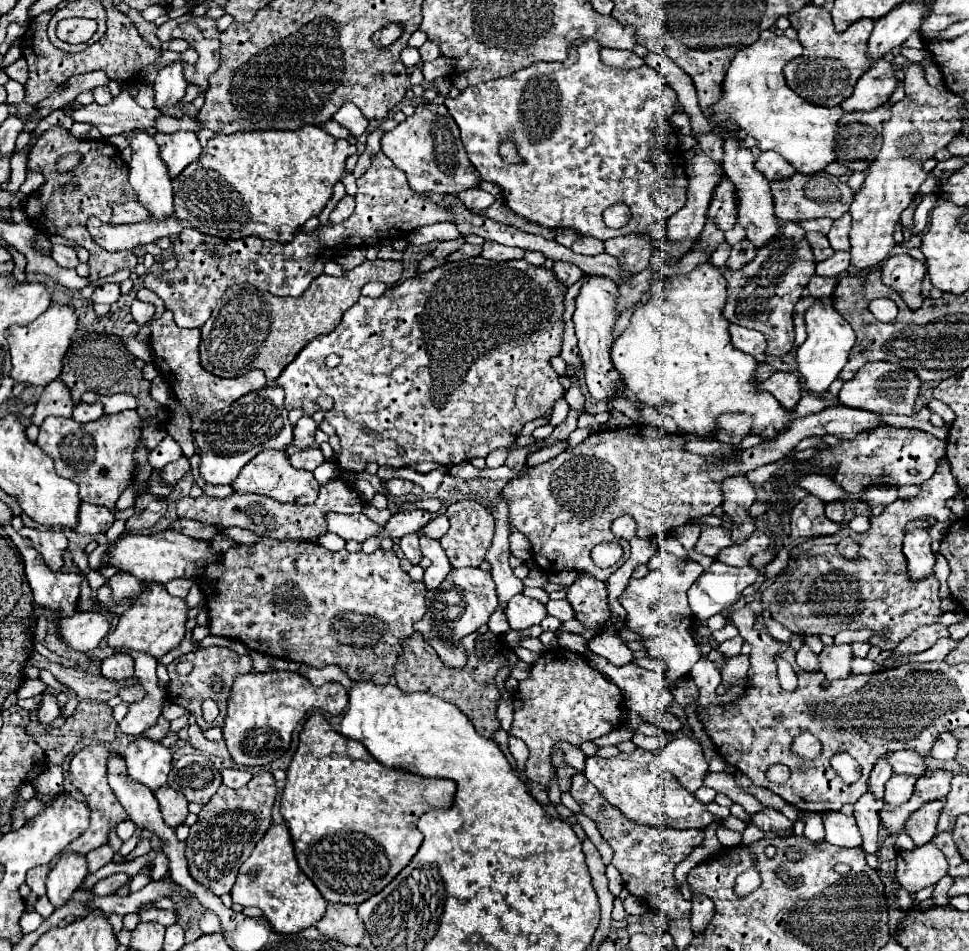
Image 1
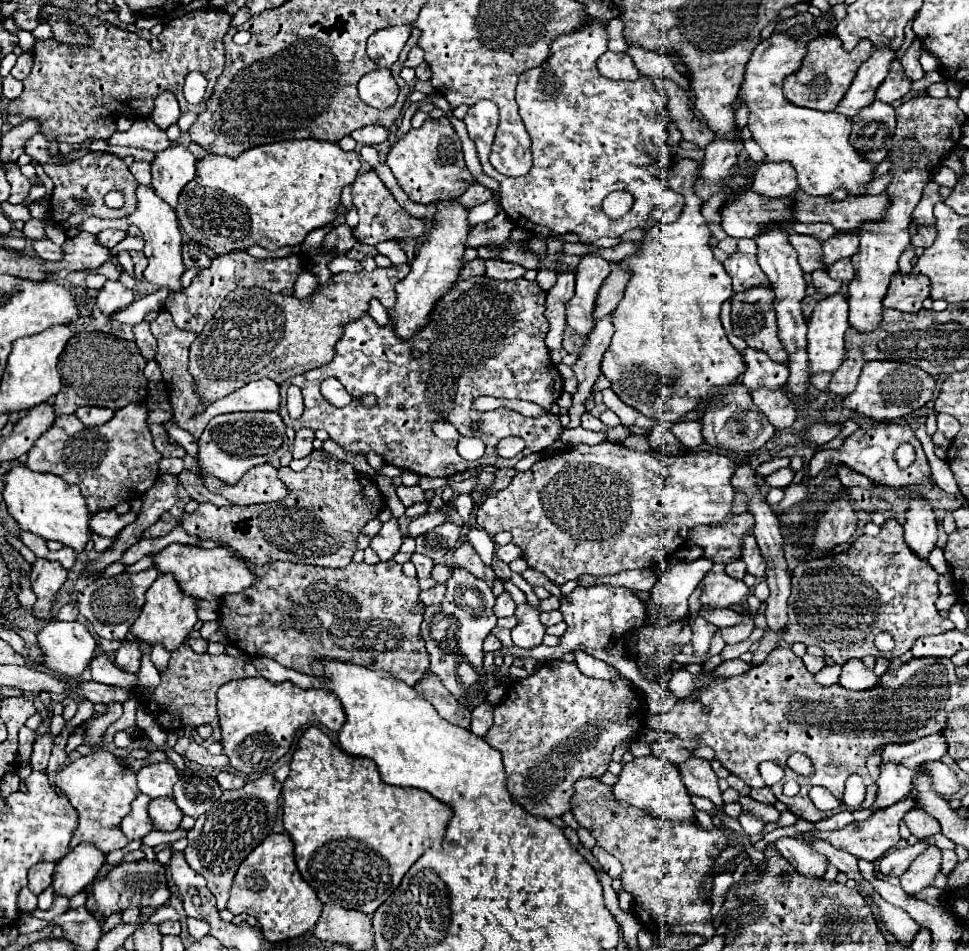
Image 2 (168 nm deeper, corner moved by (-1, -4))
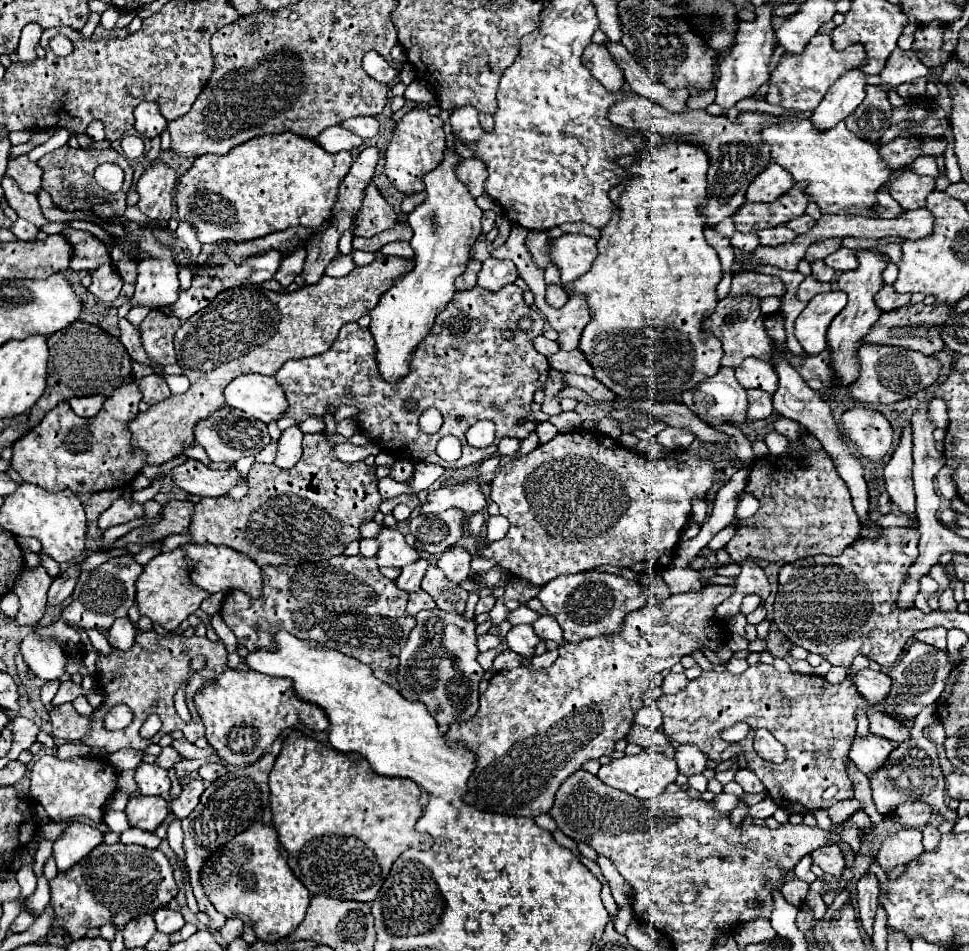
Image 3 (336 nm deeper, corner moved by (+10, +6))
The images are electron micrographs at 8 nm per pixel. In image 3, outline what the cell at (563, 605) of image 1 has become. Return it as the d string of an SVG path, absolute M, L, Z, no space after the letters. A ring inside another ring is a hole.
M522 604L518 610L510 612L510 616L508 616L510 624L534 624L538 618L540 618L540 614L538 614L536 610L530 610L530 608L524 606L524 604Z

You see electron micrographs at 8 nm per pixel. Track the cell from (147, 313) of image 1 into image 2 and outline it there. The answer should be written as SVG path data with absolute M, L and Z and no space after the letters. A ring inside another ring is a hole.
M139 322L137 326L133 326L133 334L135 334L135 344L137 344L141 356L145 360L153 360L155 354L157 354L157 342L155 342L155 336L151 334L151 330L149 330L149 324Z

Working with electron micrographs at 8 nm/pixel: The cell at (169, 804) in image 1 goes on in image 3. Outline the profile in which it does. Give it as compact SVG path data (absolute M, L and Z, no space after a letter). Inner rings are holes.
M132 796L126 806L130 826L154 832L168 816L168 802L162 796Z

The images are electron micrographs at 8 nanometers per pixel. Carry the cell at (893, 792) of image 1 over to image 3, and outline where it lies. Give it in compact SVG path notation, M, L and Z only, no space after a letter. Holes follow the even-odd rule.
M868 734L866 738L856 736L850 748L850 760L862 774L872 776L872 772L876 772L876 768L882 768L884 760L888 760L892 748L894 746L880 736L874 734Z

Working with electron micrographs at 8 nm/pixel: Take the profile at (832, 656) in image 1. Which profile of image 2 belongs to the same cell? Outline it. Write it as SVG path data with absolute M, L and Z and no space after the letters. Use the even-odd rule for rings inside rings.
M849 660L847 664L843 664L839 684L843 684L843 688L847 690L871 690L877 688L881 680L861 660Z

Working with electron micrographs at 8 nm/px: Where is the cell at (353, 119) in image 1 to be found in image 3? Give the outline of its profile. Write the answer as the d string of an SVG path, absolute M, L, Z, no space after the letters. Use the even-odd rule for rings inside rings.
M358 116L358 118L350 118L350 120L344 120L344 124L340 124L342 128L358 134L360 138L364 140L372 140L376 134L378 134L378 120L374 116Z

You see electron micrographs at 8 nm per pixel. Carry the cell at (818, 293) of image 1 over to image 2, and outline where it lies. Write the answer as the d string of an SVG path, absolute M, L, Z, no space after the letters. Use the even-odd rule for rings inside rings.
M821 268L821 270L815 270L815 272L813 272L813 284L815 284L817 292L821 292L821 294L837 294L843 282L831 278L831 276L827 274L827 270Z

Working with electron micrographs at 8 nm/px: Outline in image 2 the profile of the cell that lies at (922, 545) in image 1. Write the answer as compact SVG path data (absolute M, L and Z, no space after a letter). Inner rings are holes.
M911 496L905 506L905 542L919 556L927 558L937 542L937 516L929 500Z

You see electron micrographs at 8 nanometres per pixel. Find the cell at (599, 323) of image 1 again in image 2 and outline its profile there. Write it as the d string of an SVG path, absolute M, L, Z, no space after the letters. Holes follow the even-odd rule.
M583 254L575 268L575 296L567 302L567 324L579 336L587 336L595 326L591 318L595 298L609 272L609 262L597 254Z

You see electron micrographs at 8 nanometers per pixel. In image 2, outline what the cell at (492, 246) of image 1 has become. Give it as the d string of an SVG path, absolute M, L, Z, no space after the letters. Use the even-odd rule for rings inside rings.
M487 260L487 276L491 280L517 280L523 278L525 268L513 262L503 262L503 260Z

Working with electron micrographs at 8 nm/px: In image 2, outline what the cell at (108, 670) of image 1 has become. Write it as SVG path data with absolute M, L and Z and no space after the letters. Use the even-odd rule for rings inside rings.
M123 642L123 646L117 650L117 668L137 674L141 666L141 650L137 642Z

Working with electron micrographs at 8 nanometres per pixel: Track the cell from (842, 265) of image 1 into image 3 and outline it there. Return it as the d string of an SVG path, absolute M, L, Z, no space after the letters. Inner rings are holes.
M840 248L840 250L836 250L834 254L826 256L826 258L824 258L824 262L826 262L828 266L832 266L834 270L838 270L838 272L854 270L854 268L858 266L854 252L852 252L852 250L848 250L848 248Z

